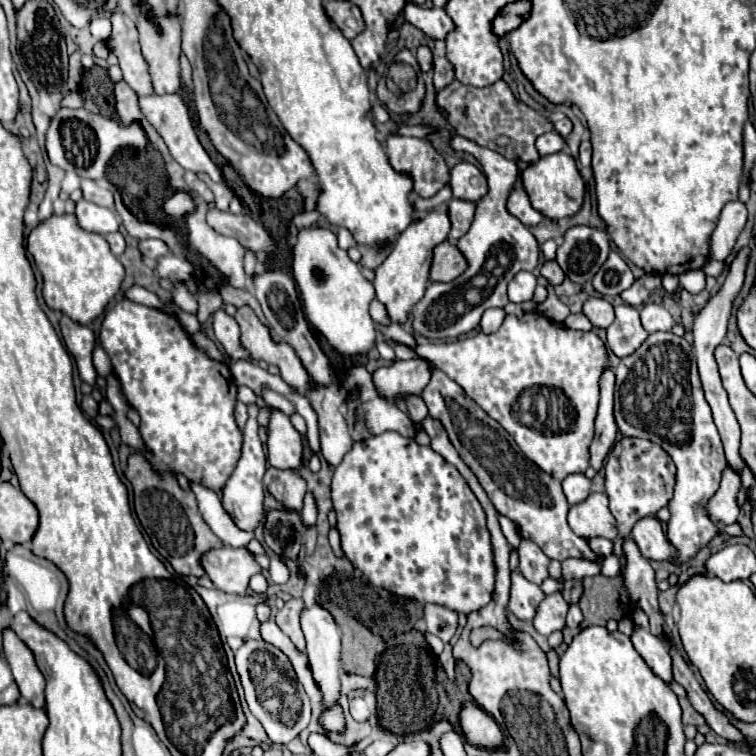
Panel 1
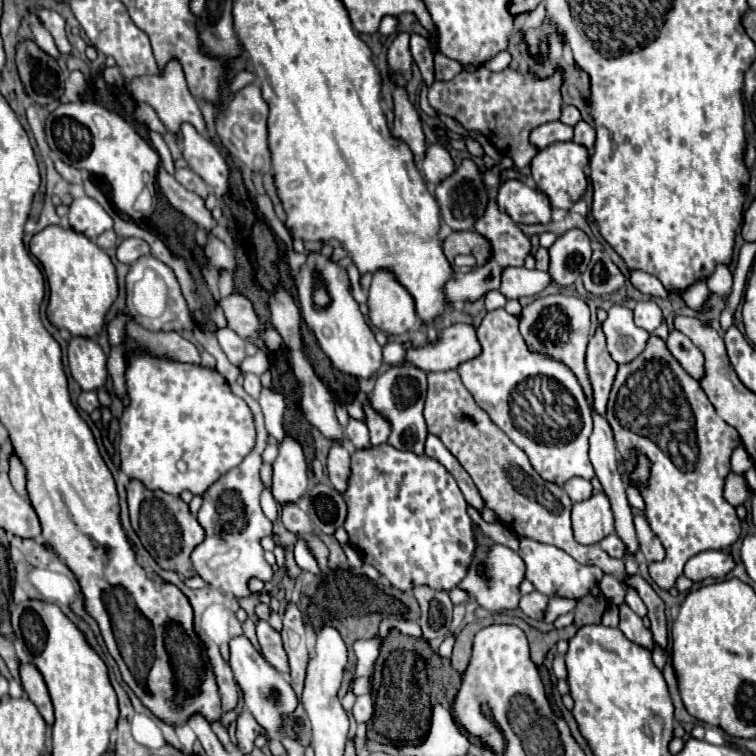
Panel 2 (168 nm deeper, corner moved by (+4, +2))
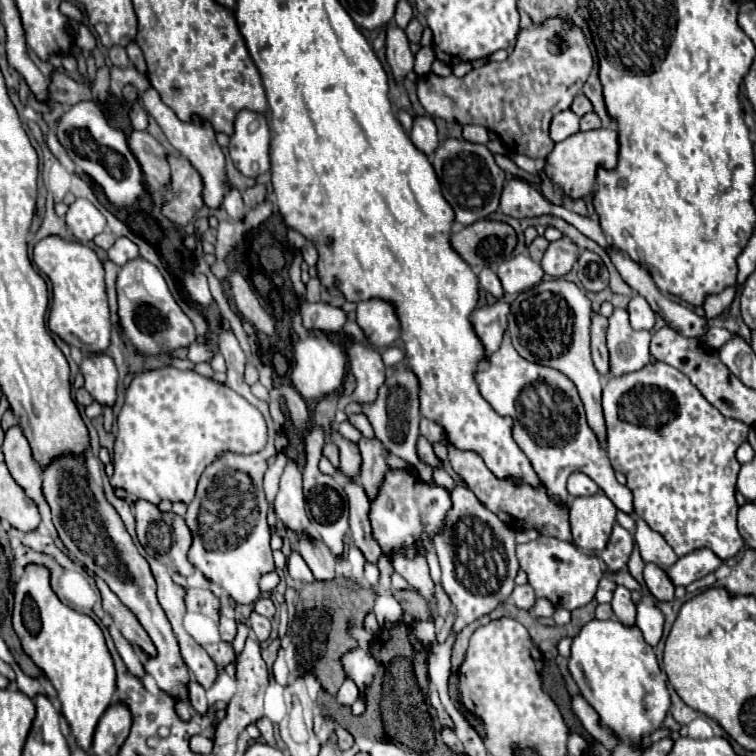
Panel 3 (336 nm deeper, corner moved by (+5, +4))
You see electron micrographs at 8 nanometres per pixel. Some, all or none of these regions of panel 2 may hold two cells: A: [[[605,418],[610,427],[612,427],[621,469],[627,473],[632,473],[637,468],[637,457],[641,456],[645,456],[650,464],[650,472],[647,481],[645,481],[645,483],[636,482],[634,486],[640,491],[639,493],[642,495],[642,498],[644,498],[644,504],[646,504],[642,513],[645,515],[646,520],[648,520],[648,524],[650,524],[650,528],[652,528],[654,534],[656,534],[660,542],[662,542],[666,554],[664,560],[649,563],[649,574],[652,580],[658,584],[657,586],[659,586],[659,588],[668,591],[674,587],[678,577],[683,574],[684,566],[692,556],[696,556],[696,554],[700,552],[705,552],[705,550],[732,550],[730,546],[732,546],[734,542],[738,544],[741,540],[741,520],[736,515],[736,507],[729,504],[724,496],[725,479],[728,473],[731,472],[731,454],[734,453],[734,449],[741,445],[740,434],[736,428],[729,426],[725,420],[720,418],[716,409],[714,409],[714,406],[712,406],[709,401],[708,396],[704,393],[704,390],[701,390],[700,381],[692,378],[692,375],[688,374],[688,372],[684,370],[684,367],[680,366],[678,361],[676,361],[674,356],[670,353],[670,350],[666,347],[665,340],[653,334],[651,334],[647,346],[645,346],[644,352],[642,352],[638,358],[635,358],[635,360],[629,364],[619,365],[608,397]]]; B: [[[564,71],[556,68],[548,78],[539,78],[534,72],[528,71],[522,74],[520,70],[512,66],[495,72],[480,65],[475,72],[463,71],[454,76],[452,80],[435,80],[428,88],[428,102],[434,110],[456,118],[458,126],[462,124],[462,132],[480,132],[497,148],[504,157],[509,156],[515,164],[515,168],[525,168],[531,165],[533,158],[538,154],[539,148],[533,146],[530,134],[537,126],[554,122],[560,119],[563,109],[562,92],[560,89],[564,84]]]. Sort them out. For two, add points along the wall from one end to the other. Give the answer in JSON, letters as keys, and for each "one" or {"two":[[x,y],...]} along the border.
{"A":"one","B":"one"}

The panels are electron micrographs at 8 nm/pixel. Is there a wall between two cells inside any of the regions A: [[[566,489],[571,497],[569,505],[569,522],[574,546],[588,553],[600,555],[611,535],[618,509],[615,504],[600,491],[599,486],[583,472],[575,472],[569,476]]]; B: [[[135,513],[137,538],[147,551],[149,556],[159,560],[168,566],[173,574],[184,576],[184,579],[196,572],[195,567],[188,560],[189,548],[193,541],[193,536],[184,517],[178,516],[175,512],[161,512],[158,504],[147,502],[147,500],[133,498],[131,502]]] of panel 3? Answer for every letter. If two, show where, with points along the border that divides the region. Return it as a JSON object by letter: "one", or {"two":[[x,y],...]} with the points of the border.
{"A":{"two":[[600,491],[593,495],[578,496],[571,499]]},"B":"one"}

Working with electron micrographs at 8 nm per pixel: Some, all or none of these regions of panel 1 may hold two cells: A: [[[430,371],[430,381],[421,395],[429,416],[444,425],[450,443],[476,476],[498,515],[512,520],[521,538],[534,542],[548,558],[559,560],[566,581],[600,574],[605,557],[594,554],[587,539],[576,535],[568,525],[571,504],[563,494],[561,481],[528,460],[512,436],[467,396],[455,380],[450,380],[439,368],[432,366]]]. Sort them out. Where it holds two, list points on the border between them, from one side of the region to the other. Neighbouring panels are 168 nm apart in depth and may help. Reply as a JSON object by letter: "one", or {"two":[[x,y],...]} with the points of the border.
{"A":{"two":[[597,557],[592,559],[572,557],[566,558],[561,562]]}}

